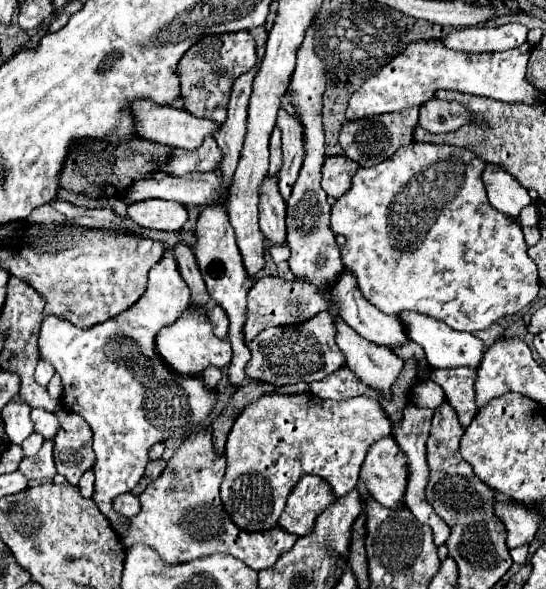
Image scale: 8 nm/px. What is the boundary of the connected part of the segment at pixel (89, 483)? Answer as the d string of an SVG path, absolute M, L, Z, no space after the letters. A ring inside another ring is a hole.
M87 470L83 476L81 476L81 482L79 482L79 488L81 488L81 494L85 498L91 498L93 496L93 488L95 488L95 476L91 470Z

